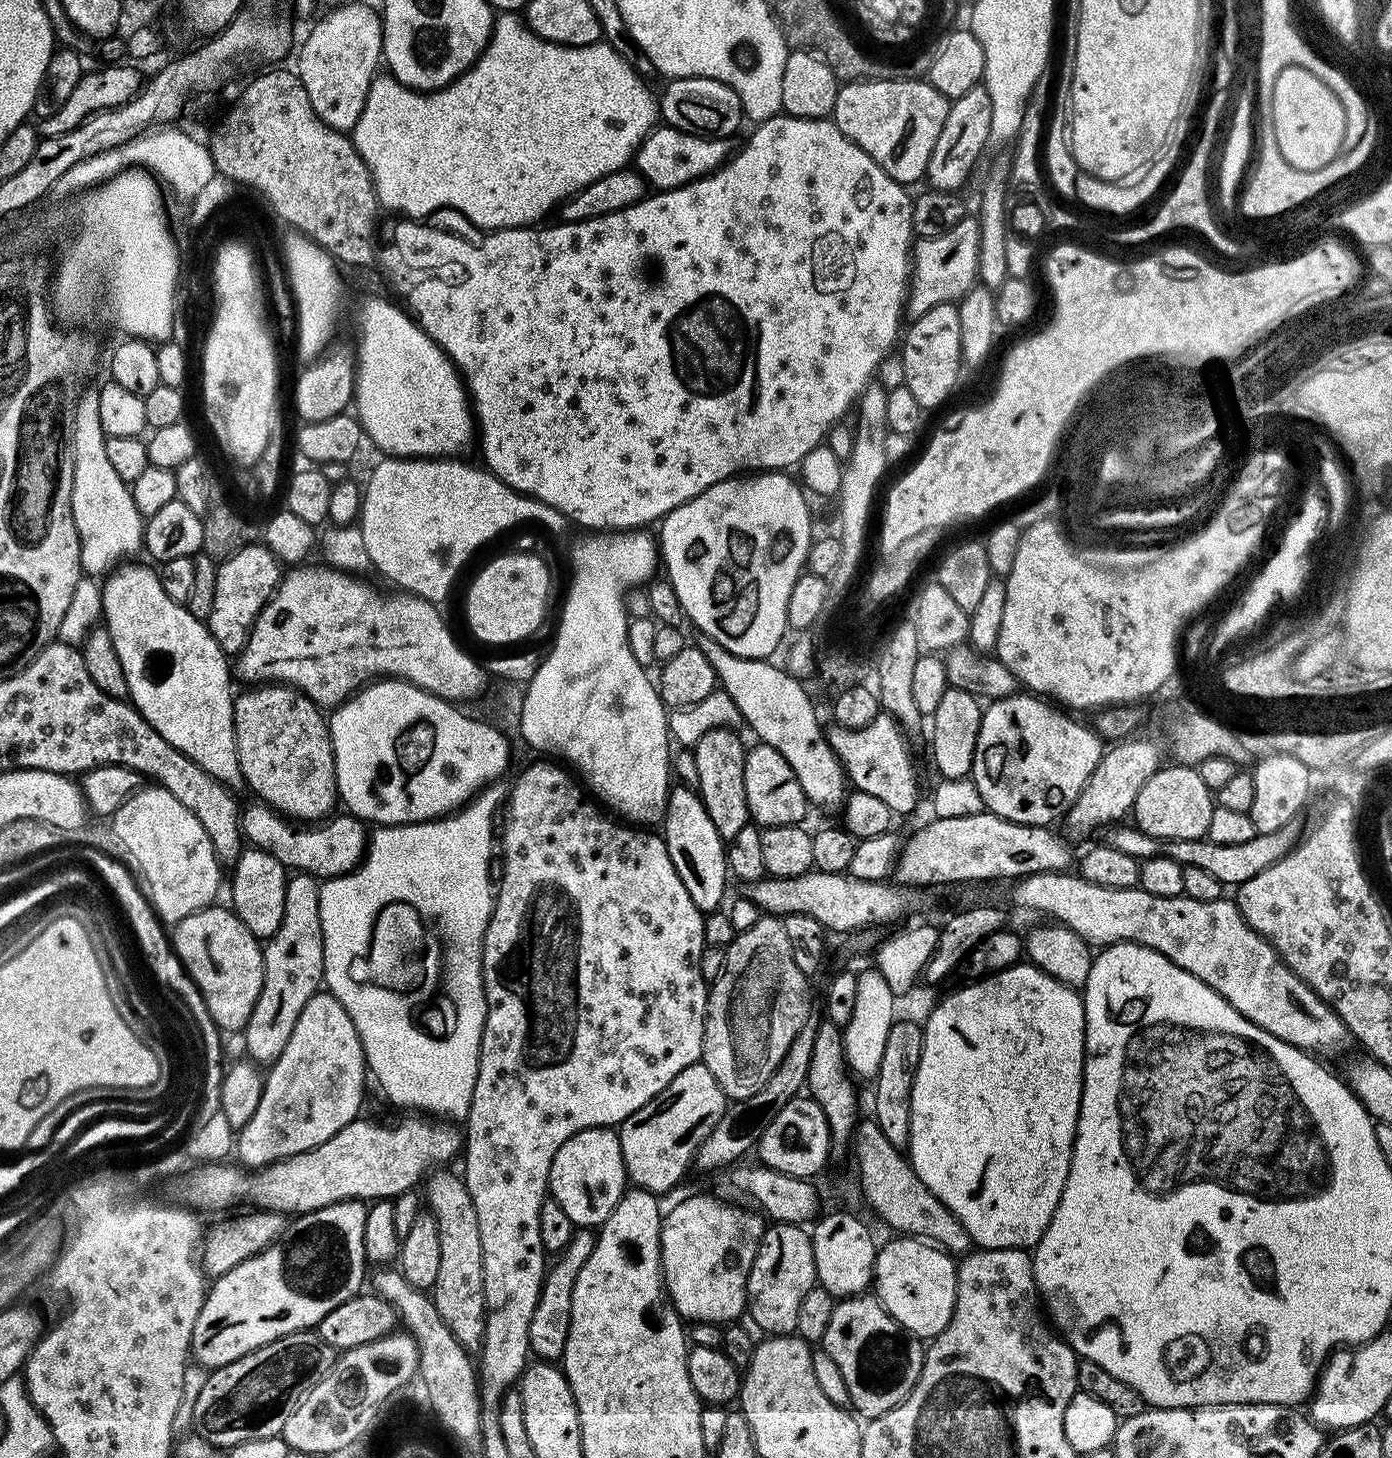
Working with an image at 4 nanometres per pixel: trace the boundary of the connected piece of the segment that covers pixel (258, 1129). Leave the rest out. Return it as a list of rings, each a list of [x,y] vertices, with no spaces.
[[[316,992],[302,1006],[286,1050],[267,1069],[258,1110],[235,1137],[234,1152],[240,1155],[239,1163],[260,1170],[334,1138],[342,1126],[361,1115],[364,1076],[366,1080],[364,1047],[350,1014],[331,992]]]

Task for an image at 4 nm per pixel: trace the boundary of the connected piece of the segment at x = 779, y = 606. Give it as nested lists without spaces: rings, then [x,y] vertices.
[[[760,470],[755,474],[741,474],[731,476],[729,480],[718,482],[702,494],[698,494],[690,502],[675,508],[669,516],[659,521],[660,536],[658,535],[658,552],[662,557],[662,568],[666,571],[666,579],[678,590],[678,602],[682,602],[682,610],[689,621],[697,624],[699,631],[708,635],[725,647],[726,650],[746,659],[762,660],[771,657],[771,652],[780,644],[784,632],[789,631],[788,607],[790,606],[790,592],[794,590],[794,584],[798,582],[800,573],[805,571],[808,563],[808,551],[812,548],[814,533],[812,533],[812,512],[808,509],[809,497],[805,489],[795,479],[788,477],[784,470]]]

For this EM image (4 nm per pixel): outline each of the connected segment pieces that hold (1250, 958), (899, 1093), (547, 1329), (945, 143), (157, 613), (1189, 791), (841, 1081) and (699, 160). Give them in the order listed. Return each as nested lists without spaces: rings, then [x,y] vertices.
[[[1071,871],[1035,872],[1032,876],[1021,876],[1011,888],[1012,900],[1018,907],[1041,912],[1044,915],[1041,917],[1051,918],[1055,923],[1074,930],[1074,934],[1081,936],[1089,946],[1141,944],[1144,948],[1162,954],[1182,970],[1194,974],[1194,978],[1206,982],[1206,986],[1210,986],[1221,998],[1228,1000],[1230,1006],[1238,1010],[1238,1014],[1242,1014],[1262,1030],[1274,1034],[1274,1038],[1282,1042],[1303,1048],[1309,1054],[1319,1054],[1321,1057],[1332,1056],[1350,1044],[1350,1033],[1342,1018],[1338,1018],[1336,1011],[1305,980],[1298,978],[1298,974],[1294,974],[1290,966],[1286,966],[1286,962],[1277,954],[1274,945],[1259,936],[1246,923],[1239,908],[1231,899],[1198,902],[1186,895],[1158,898],[1158,894],[1150,894],[1139,886],[1135,888],[1098,886]]]
[[[897,1018],[892,1021],[890,1032],[886,1037],[886,1048],[883,1051],[881,1065],[872,1085],[872,1112],[876,1124],[882,1134],[890,1141],[890,1146],[901,1150],[908,1147],[908,1135],[910,1134],[910,1098],[914,1078],[918,1070],[918,1062],[922,1058],[922,1042],[924,1030],[919,1023],[912,1020]]]
[[[575,1227],[570,1242],[559,1253],[554,1266],[551,1265],[545,1273],[543,1290],[540,1292],[538,1306],[535,1307],[530,1322],[531,1353],[537,1359],[554,1362],[564,1355],[566,1335],[569,1333],[570,1326],[574,1282],[581,1272],[582,1266],[593,1253],[596,1238],[597,1233],[593,1229]]]
[[[983,83],[976,84],[974,90],[966,90],[962,98],[949,103],[946,123],[942,126],[942,134],[938,134],[934,154],[930,154],[928,163],[926,180],[931,187],[943,192],[961,191],[960,187],[971,178],[984,148],[989,147],[991,109],[990,94],[984,89]]]
[[[125,562],[121,564],[102,584],[102,606],[104,607],[102,624],[103,627],[108,629],[110,638],[114,638],[114,650],[118,650],[118,662],[122,662],[122,670],[126,674],[128,695],[131,703],[140,711],[142,718],[146,718],[146,722],[150,722],[150,726],[154,726],[154,730],[158,730],[158,734],[162,734],[162,738],[166,738],[166,742],[170,742],[170,746],[174,746],[174,750],[186,754],[186,758],[190,758],[190,762],[202,766],[202,770],[206,770],[206,774],[213,776],[218,783],[225,784],[226,787],[233,790],[243,789],[245,787],[244,775],[238,766],[234,710],[232,709],[234,703],[232,680],[234,681],[234,676],[230,671],[229,657],[222,651],[218,646],[218,642],[210,634],[207,623],[194,618],[194,614],[190,614],[187,606],[174,602],[174,598],[170,598],[170,594],[166,594],[166,590],[162,590],[162,582],[160,581],[159,575],[153,569],[151,572],[150,569],[143,568],[140,564],[132,563],[136,562]]]
[[[1173,763],[1171,767],[1160,767],[1152,775],[1150,782],[1146,782],[1146,786],[1142,786],[1134,809],[1134,817],[1136,816],[1136,820],[1134,820],[1135,827],[1141,828],[1146,834],[1157,836],[1159,840],[1205,839],[1210,826],[1210,814],[1214,807],[1213,789],[1208,788],[1206,782],[1202,782],[1202,774],[1199,767],[1178,763]]]
[[[824,1022],[817,1032],[814,1041],[813,1053],[810,1055],[809,1072],[806,1083],[806,1092],[811,1099],[822,1106],[822,1114],[826,1114],[828,1129],[832,1132],[833,1149],[845,1147],[850,1133],[858,1123],[856,1116],[856,1088],[852,1085],[853,1077],[850,1075],[848,1064],[844,1057],[842,1028],[839,1024]]]
[[[657,126],[636,151],[634,167],[653,189],[680,188],[683,184],[715,172],[730,155],[728,143],[727,139],[719,136],[696,136],[678,128]]]

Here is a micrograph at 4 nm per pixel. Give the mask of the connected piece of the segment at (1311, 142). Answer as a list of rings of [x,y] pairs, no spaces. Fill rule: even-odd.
[[[1286,68],[1274,82],[1273,126],[1282,158],[1298,170],[1318,170],[1340,155],[1344,148],[1346,114],[1342,102],[1338,102],[1334,91],[1322,78],[1305,68]]]

